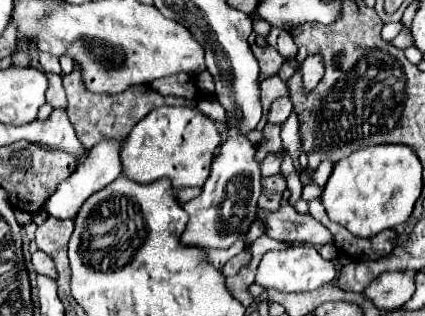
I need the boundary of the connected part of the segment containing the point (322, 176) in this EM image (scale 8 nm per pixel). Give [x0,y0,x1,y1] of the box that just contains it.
[310,161,334,187]

